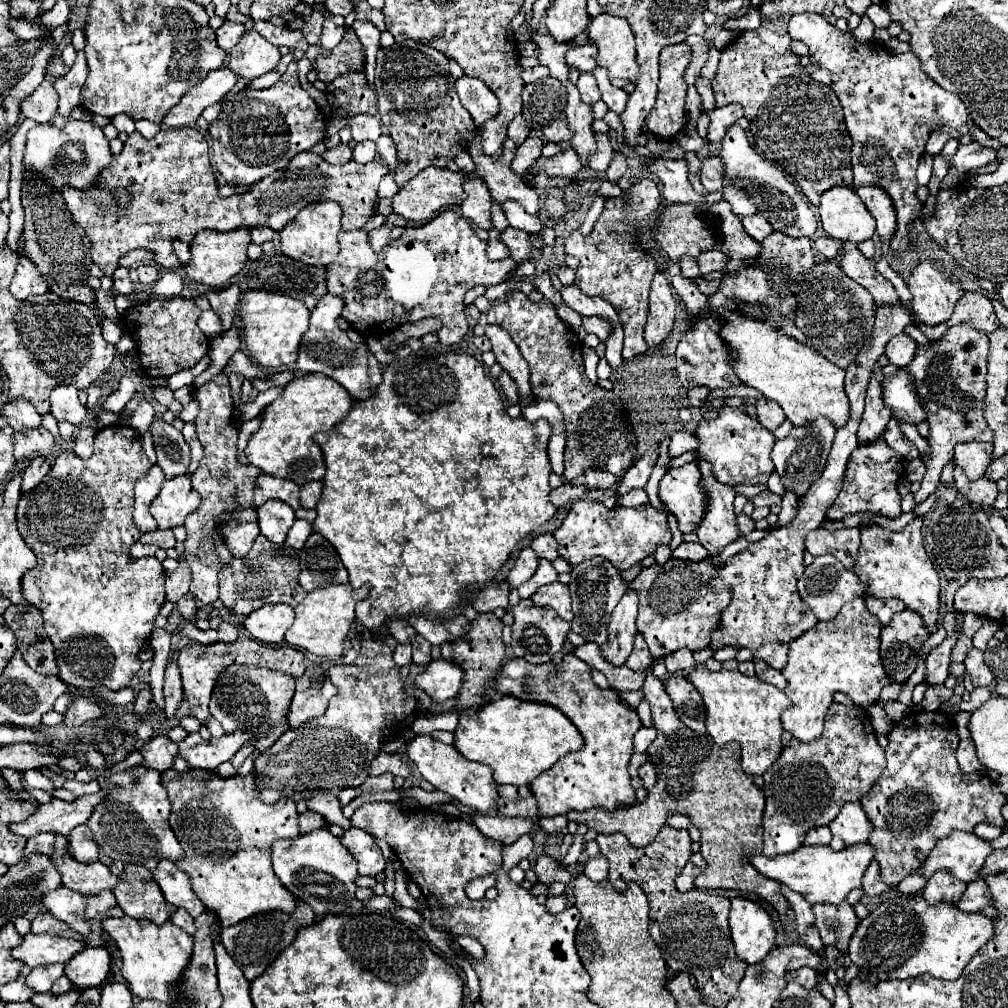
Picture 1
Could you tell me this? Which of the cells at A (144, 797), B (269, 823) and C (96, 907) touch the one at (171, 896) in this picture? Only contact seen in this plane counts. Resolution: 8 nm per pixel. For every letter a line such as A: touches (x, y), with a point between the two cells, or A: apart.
A: touches (164, 859)
B: touches (191, 886)
C: apart

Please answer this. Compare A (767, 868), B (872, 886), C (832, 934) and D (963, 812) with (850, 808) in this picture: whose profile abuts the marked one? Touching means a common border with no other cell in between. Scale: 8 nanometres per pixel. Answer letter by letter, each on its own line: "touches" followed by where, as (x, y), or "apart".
A: touches (846, 847)
B: apart
C: apart
D: touches (868, 818)

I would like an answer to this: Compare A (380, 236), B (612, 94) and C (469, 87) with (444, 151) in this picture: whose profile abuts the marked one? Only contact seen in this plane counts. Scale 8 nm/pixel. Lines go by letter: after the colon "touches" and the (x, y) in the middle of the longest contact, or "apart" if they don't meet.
A: apart
B: apart
C: touches (463, 105)

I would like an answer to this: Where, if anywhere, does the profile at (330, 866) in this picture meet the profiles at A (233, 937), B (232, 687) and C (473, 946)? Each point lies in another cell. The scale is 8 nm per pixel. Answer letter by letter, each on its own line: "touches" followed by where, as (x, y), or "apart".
A: touches (309, 906)
B: apart
C: apart

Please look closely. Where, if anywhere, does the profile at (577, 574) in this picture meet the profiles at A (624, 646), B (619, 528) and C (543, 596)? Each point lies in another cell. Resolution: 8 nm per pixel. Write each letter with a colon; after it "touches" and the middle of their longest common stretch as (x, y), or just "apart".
A: touches (609, 617)
B: touches (602, 558)
C: touches (570, 604)

